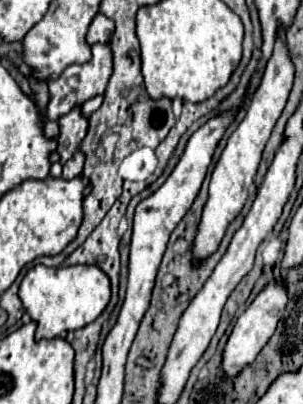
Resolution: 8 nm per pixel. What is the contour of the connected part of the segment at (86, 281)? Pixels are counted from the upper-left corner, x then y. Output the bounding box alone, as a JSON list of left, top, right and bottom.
[19,266,111,338]

